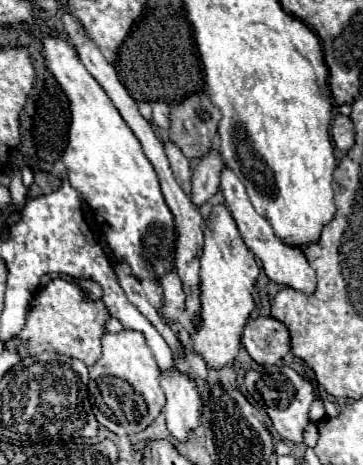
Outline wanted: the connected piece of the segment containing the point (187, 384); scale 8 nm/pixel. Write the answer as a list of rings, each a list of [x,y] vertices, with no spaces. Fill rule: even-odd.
[[[173,364],[169,370],[161,372],[161,388],[167,396],[167,404],[163,410],[167,428],[177,440],[187,440],[187,430],[199,426],[203,406],[197,384],[189,374],[181,372]]]

